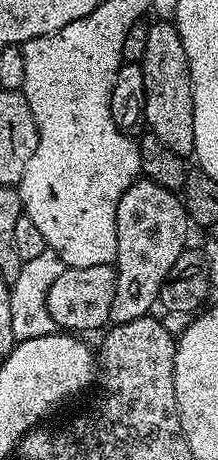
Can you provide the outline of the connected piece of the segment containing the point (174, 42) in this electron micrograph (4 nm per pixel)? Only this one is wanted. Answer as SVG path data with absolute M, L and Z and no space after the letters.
M157 20L148 25L144 56L144 121L147 128L177 156L188 159L194 153L194 99L190 67L175 24Z

